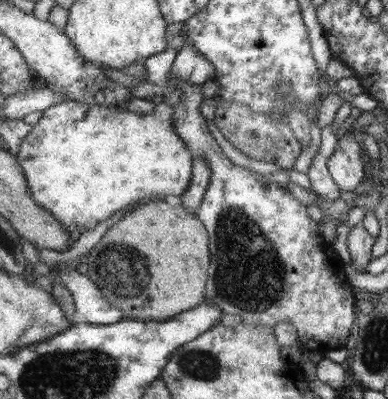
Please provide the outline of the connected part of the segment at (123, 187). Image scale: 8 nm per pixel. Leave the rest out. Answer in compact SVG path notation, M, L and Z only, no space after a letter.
M63 101L58 104L52 105L49 109L43 111L40 120L31 126L30 132L23 138L19 151L16 153L16 159L21 164L23 171L26 174L28 180L30 194L37 200L42 207L45 207L51 215L55 216L55 219L60 221L66 230L71 232L75 229L80 229L81 232L87 229L93 228L99 222L105 221L119 213L125 207L134 205L138 201L151 202L153 197L167 197L167 195L181 196L186 193L190 187L190 183L193 179L193 157L185 142L174 131L173 118L174 107L171 104L162 102L156 104L155 110L149 114L137 114L135 112L127 111L115 111L114 108L105 107L104 105L87 105L83 103L77 103L73 101Z

